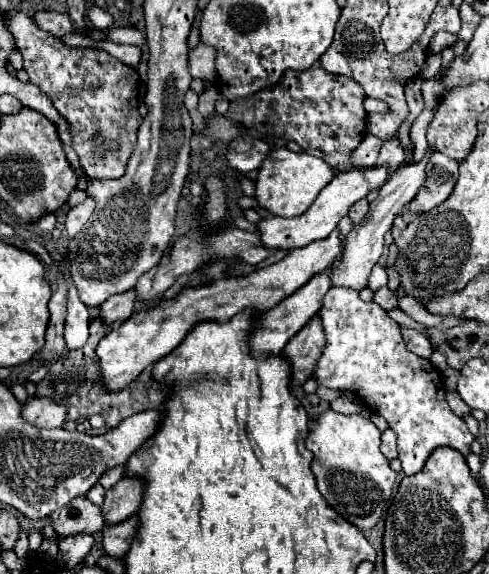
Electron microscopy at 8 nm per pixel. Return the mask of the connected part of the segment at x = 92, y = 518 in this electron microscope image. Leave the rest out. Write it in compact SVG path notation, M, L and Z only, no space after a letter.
M74 498L68 506L64 506L60 512L56 512L50 518L54 530L58 536L70 536L80 532L92 532L98 534L106 526L102 508L88 502L88 498Z

